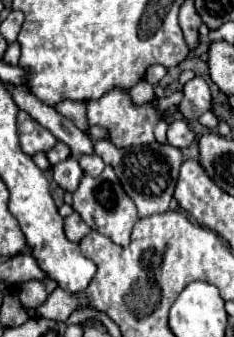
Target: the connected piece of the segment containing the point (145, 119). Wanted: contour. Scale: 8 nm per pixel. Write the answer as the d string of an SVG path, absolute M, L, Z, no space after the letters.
M109 89L101 99L89 99L87 103L87 121L89 125L99 125L109 131L109 141L115 147L131 147L131 145L147 145L153 143L153 127L163 117L157 109L157 101L149 101L143 105L135 105L131 102L129 89Z

